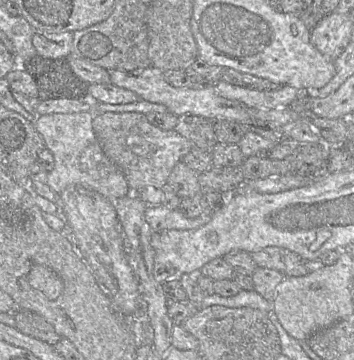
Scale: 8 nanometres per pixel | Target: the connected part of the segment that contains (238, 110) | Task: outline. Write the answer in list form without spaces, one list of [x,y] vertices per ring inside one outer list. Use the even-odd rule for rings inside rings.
[[[153,66],[145,69],[136,69],[133,71],[111,70],[110,83],[133,91],[142,100],[164,105],[169,112],[176,116],[191,114],[203,117],[210,121],[227,120],[237,123],[243,123],[249,120],[248,107],[236,100],[225,98],[218,94],[213,85],[204,85],[194,88],[178,88],[170,85],[164,72]]]

